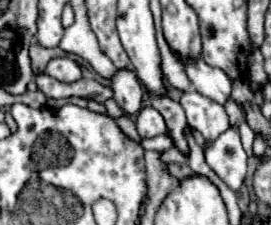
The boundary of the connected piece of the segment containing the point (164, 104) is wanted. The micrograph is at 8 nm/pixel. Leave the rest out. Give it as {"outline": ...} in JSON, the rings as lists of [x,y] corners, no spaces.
{"outline":[[[148,95],[150,103],[154,109],[158,109],[162,113],[162,117],[166,119],[166,125],[168,125],[168,133],[172,135],[172,139],[176,141],[176,147],[188,155],[188,145],[186,145],[186,139],[182,135],[184,127],[186,127],[186,117],[184,117],[184,109],[180,107],[178,101],[172,101],[170,97],[166,99],[154,99],[154,95]]]}

